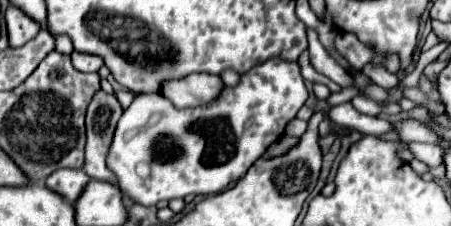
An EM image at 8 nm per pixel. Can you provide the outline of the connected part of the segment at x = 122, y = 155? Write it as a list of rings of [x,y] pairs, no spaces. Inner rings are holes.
[[[272,57],[248,73],[240,75],[238,85],[226,87],[214,101],[198,107],[176,109],[160,93],[140,93],[118,121],[108,153],[108,169],[118,177],[118,187],[140,205],[156,205],[162,199],[184,199],[186,195],[216,195],[234,185],[252,163],[284,135],[288,121],[296,117],[308,99],[308,89],[300,75],[298,61]]]

